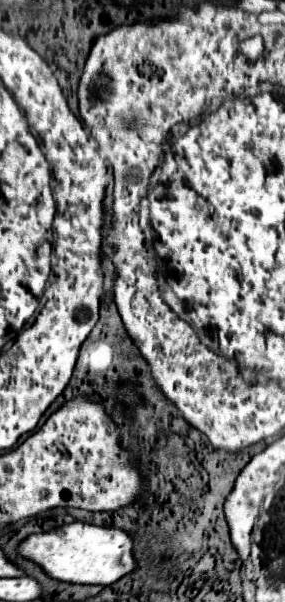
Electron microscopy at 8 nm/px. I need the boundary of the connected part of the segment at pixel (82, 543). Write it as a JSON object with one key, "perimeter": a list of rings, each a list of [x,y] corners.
{"perimeter":[[[69,523],[51,531],[27,535],[17,551],[23,559],[39,565],[51,579],[79,585],[111,585],[135,569],[133,541],[121,529],[107,529],[89,523]]]}

